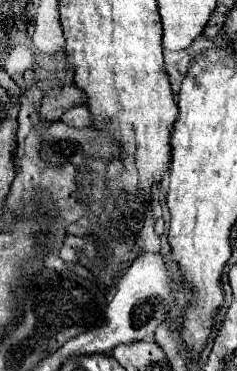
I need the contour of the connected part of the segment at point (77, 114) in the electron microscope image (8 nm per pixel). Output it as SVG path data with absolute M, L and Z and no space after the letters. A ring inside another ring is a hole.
M75 105L75 107L67 109L67 111L61 115L61 121L63 121L65 125L71 125L71 127L93 127L91 113L85 109L85 105Z

